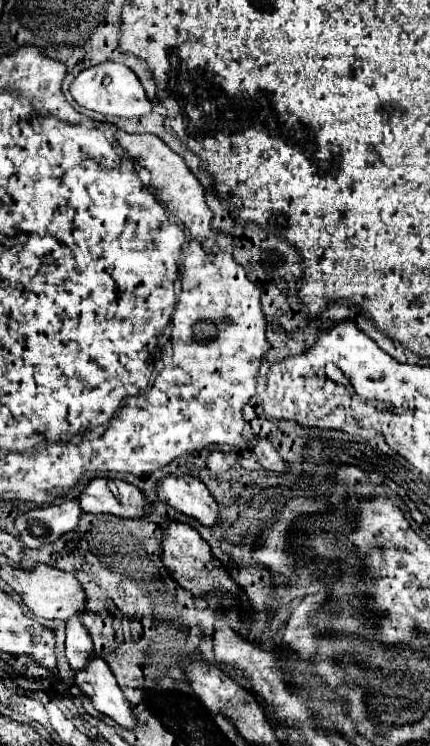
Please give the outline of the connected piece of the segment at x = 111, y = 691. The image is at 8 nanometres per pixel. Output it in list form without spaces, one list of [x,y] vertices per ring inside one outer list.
[[[91,655],[87,665],[75,671],[75,685],[91,699],[99,713],[115,719],[125,729],[135,727],[133,709],[127,705],[127,699],[103,657]]]

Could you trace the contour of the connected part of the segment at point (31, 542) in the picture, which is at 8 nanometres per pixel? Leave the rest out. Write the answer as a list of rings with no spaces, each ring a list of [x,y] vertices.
[[[63,501],[59,505],[33,507],[25,513],[19,513],[15,519],[15,529],[25,547],[37,549],[45,543],[59,539],[63,533],[73,531],[81,517],[79,501]]]

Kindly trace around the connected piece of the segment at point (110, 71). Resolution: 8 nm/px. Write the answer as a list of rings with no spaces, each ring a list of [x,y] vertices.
[[[101,63],[89,69],[83,69],[69,87],[73,99],[89,109],[103,115],[115,115],[115,117],[143,117],[151,113],[151,101],[147,99],[137,75],[121,65],[121,63]]]

